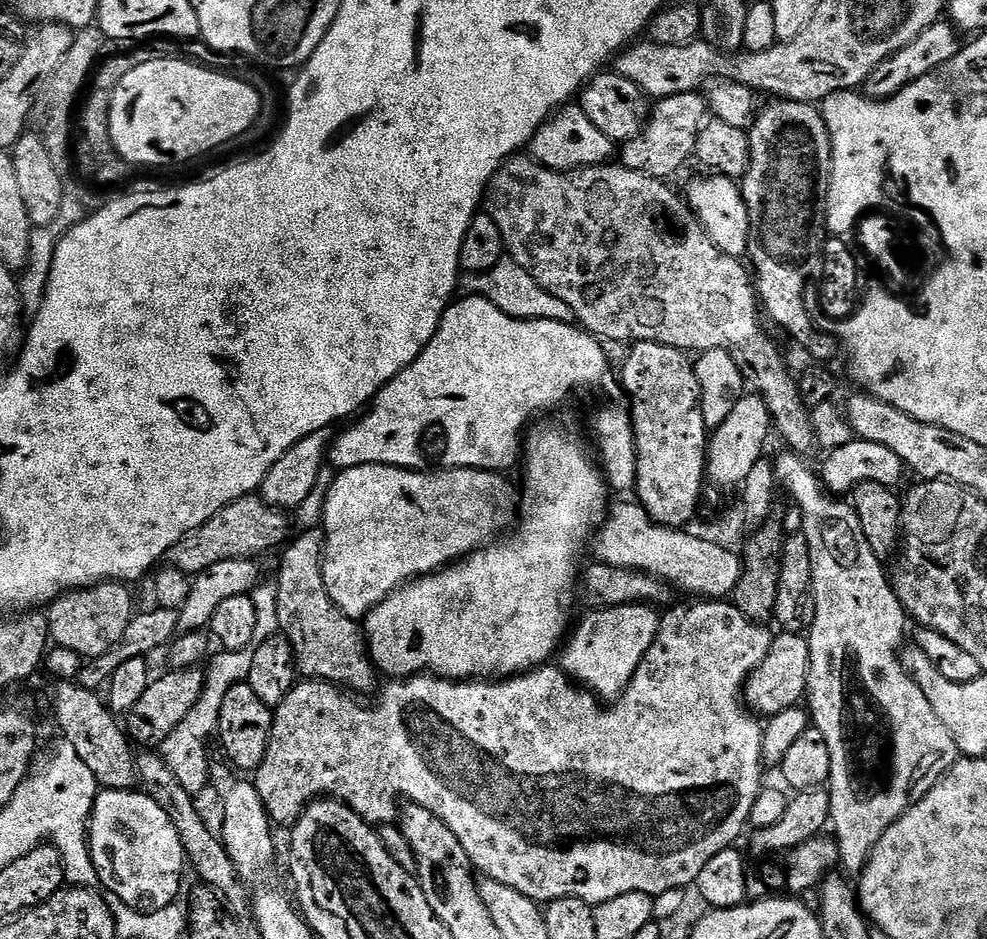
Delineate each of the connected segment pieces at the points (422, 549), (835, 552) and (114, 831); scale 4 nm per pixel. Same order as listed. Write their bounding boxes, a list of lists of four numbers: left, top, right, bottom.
[[322,464,518,621],[774,450,958,874],[88,791,186,913]]

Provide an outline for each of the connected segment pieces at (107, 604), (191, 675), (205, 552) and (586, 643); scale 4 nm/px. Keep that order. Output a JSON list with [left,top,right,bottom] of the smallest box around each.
[[46,582,134,658],[122,666,205,750],[167,495,290,574],[558,604,661,702]]

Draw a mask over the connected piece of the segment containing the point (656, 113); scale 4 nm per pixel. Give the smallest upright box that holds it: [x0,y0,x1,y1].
[618,92,706,178]

